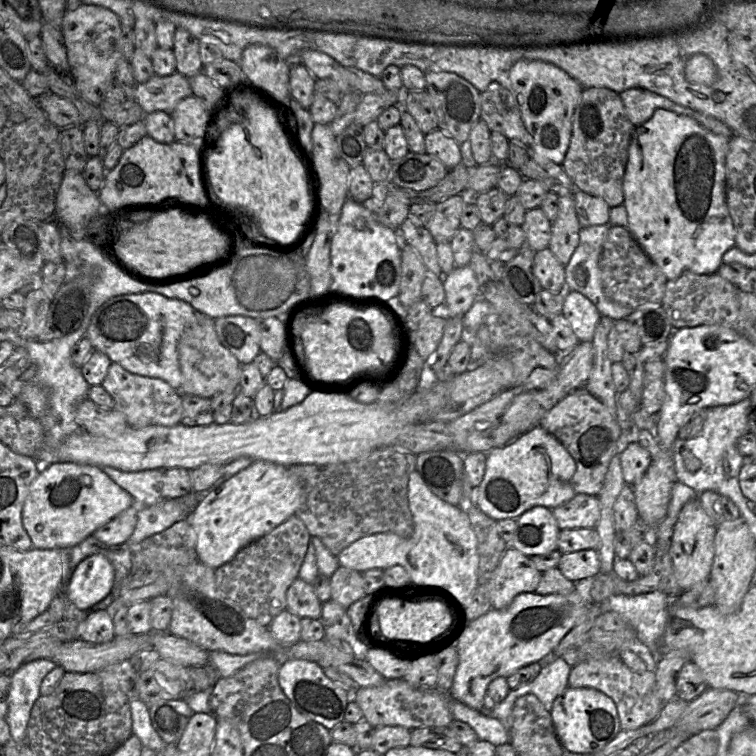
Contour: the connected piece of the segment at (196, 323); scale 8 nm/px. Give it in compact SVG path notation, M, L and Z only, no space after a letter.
M195 311L194 320L185 329L178 344L178 360L182 375L179 391L182 395L195 395L211 399L225 390L239 388L242 365L219 341L214 319Z

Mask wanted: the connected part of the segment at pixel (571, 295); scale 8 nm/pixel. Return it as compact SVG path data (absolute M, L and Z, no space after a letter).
M576 291L568 292L565 295L562 315L569 321L580 341L593 341L601 314L588 298Z

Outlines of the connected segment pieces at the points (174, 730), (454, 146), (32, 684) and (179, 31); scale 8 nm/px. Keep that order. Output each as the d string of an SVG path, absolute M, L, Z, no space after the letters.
M184 699L166 700L148 707L151 723L165 744L176 744L194 714Z
M439 129L425 134L425 147L426 154L439 159L449 170L463 163L460 144Z
M41 658L23 664L11 674L5 717L11 740L17 744L26 742L27 724L32 707L39 698L44 677L57 666L51 659Z
M177 27L172 50L176 60L176 72L190 77L201 72L203 63L199 53L200 42L187 30Z

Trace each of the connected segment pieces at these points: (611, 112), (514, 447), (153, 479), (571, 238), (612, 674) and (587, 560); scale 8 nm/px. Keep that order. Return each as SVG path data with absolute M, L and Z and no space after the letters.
M587 88L572 117L572 134L561 166L576 189L602 198L610 208L623 204L622 182L635 126L626 116L618 93L606 88Z
M540 425L534 426L505 446L494 448L487 453L483 480L477 488L474 488L475 505L496 521L507 518L517 519L536 506L554 509L576 495L572 485L575 471L575 460L562 443Z
M102 467L101 469L133 497L133 507L136 508L137 513L141 509L161 501L162 496L159 490L160 470L123 472L111 467Z
M573 194L559 197L559 211L552 223L549 248L557 260L566 266L579 244L581 225L577 218Z
M620 658L589 660L571 668L568 686L594 688L610 697L618 711L621 730L634 730L655 720L663 704L658 697L655 673L638 673L628 668Z
M586 549L562 554L557 568L573 582L592 578L600 573L598 551Z

